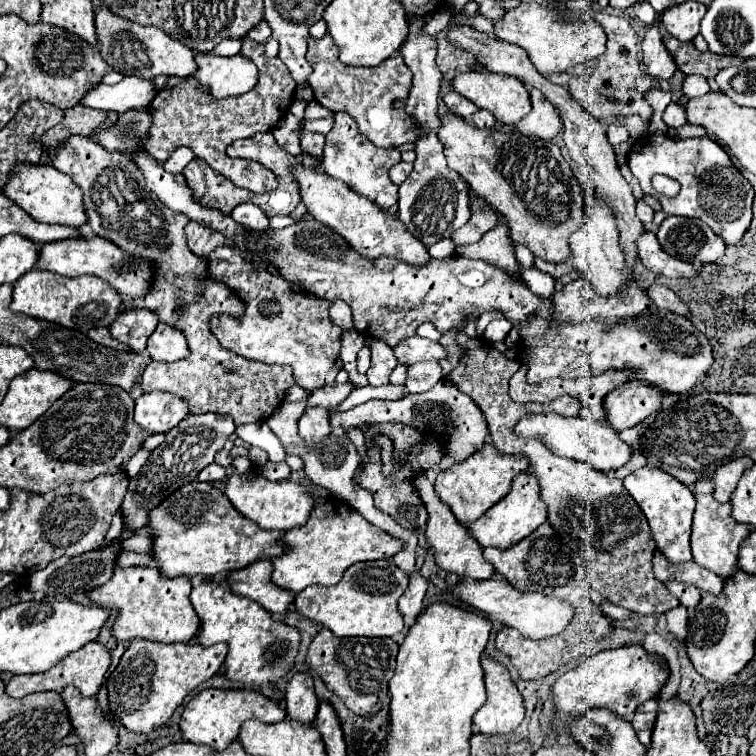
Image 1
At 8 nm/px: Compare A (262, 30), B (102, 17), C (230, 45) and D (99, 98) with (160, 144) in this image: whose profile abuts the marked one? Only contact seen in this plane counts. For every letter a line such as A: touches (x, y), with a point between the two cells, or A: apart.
A: touches (254, 40)
B: touches (180, 76)
C: touches (241, 46)
D: touches (152, 100)

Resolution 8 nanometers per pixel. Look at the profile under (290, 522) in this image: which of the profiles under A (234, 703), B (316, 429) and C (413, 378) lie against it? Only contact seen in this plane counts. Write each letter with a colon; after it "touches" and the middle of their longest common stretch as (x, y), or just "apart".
A: apart
B: apart
C: apart

